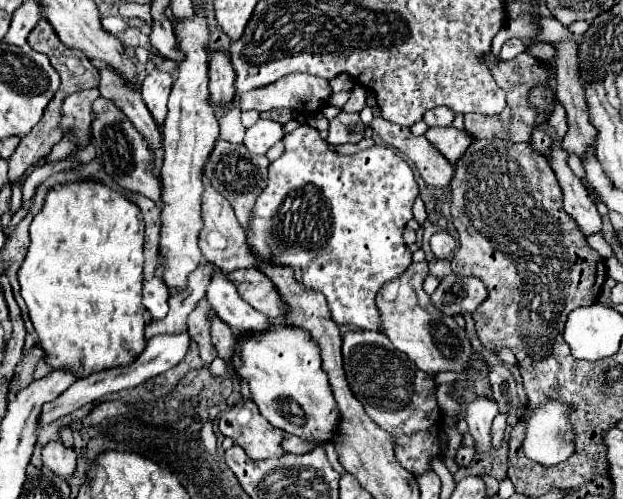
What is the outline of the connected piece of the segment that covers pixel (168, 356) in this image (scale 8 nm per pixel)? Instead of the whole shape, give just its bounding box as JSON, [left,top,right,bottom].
[39,332,189,428]

